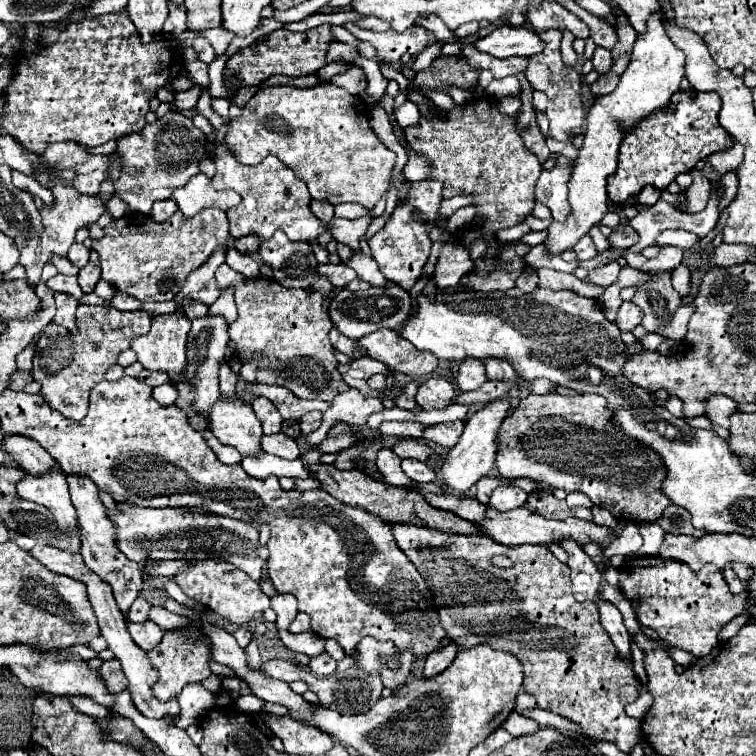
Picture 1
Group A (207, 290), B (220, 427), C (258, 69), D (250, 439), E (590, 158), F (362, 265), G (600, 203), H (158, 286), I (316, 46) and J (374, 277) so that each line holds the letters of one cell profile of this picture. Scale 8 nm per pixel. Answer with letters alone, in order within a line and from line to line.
A
B D
C I
E G
F J
H

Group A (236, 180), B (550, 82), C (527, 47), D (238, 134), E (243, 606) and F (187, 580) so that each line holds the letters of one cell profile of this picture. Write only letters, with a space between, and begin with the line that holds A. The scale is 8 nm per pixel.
A
B
C
D
E F

